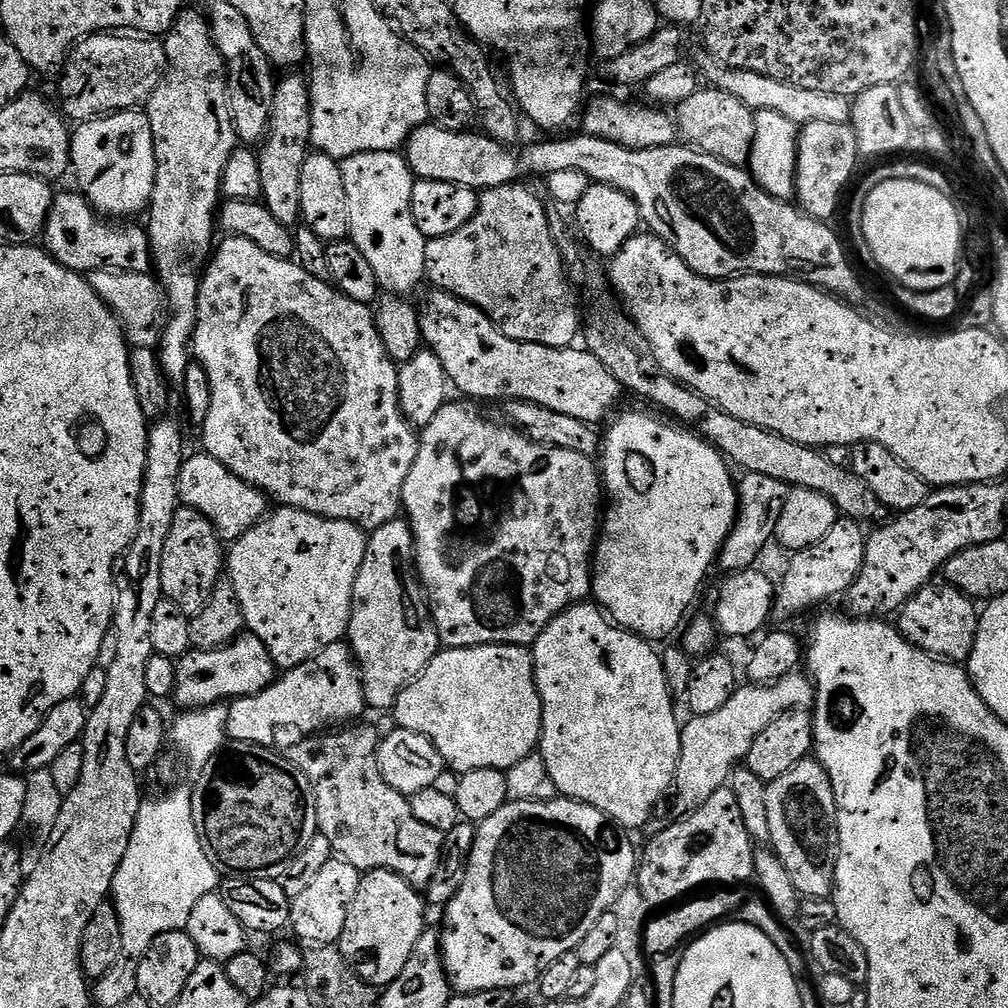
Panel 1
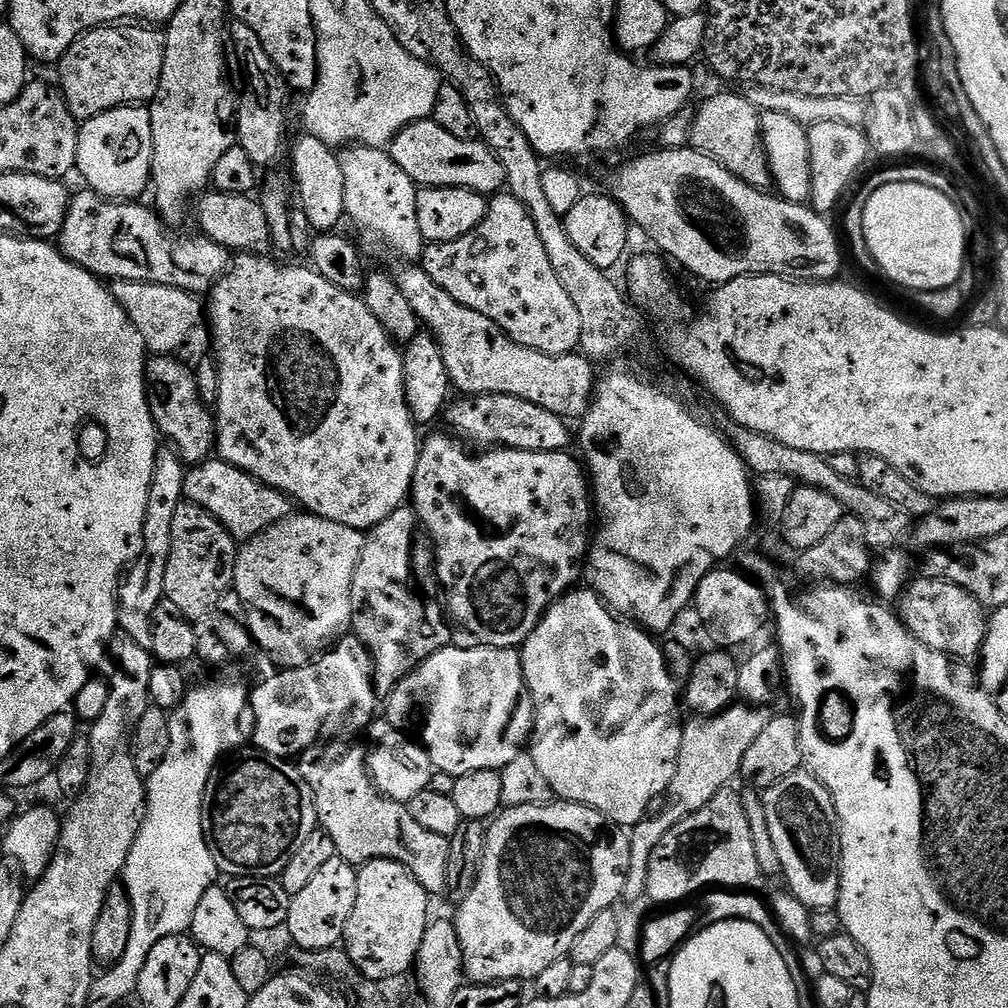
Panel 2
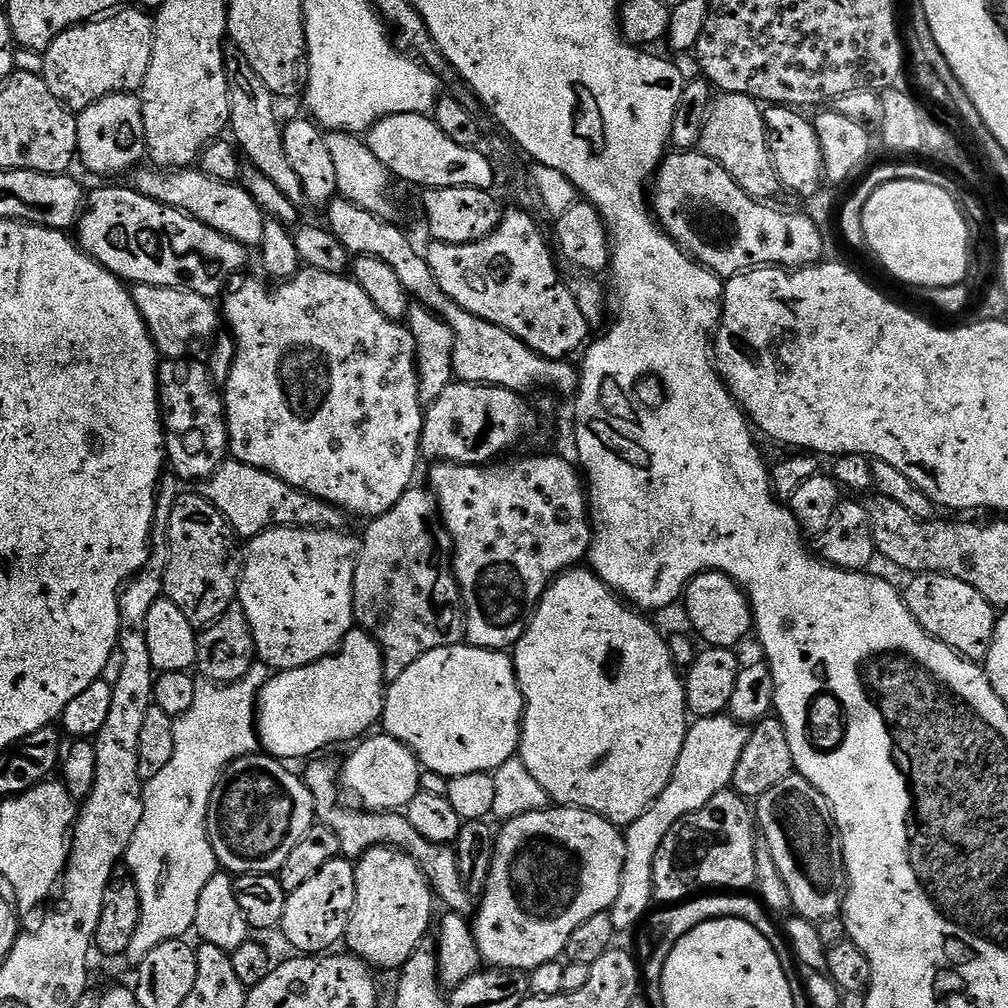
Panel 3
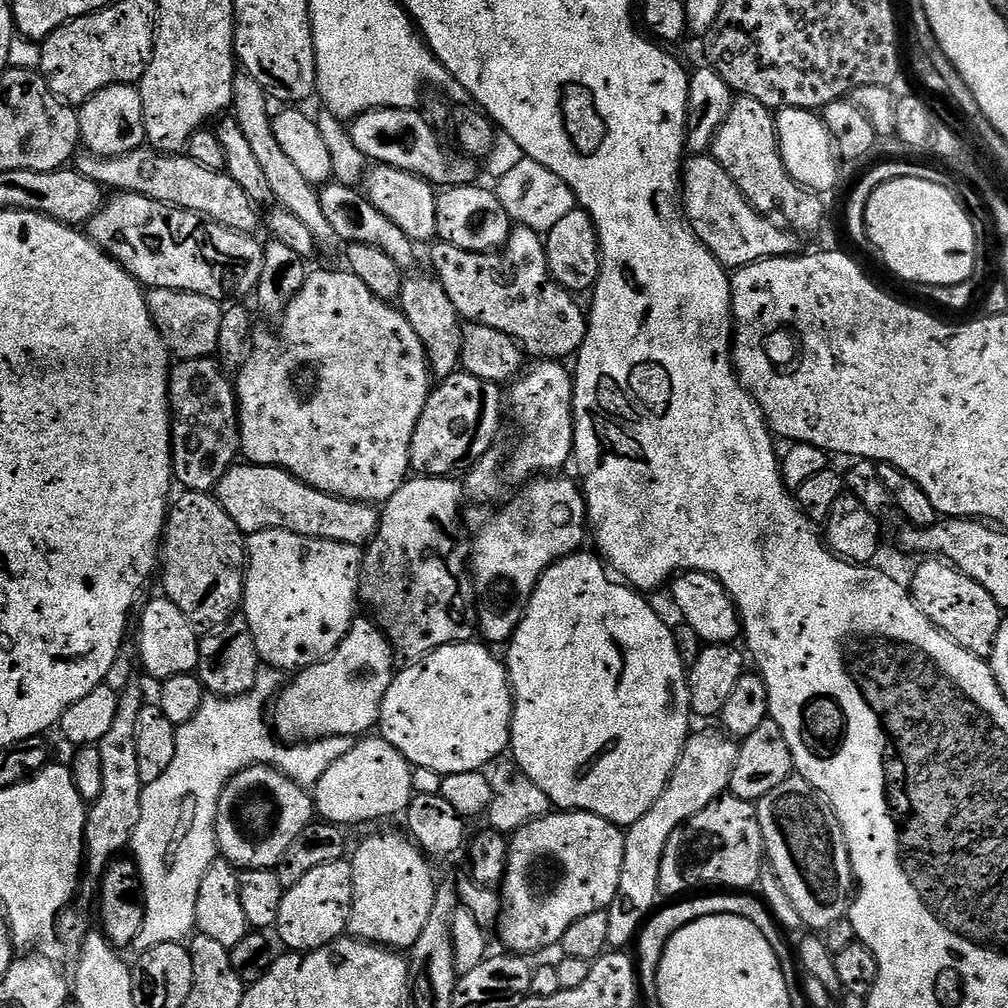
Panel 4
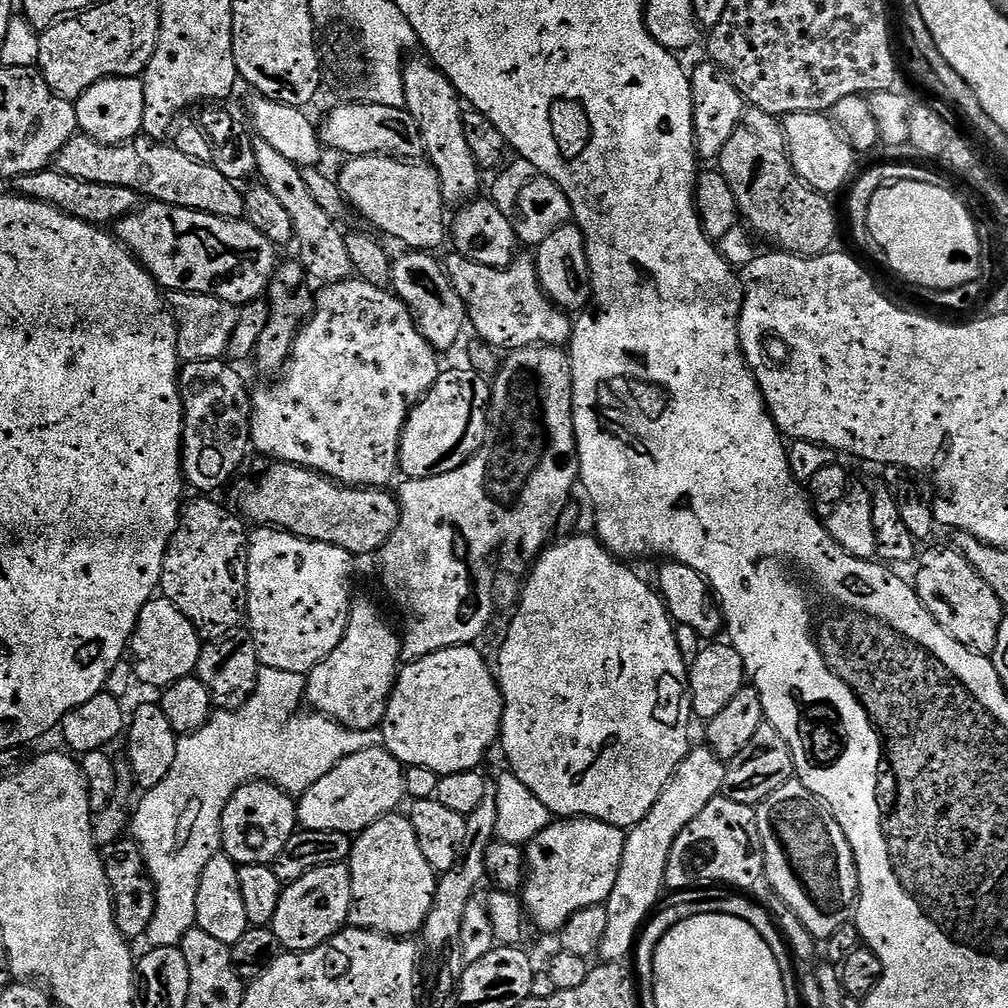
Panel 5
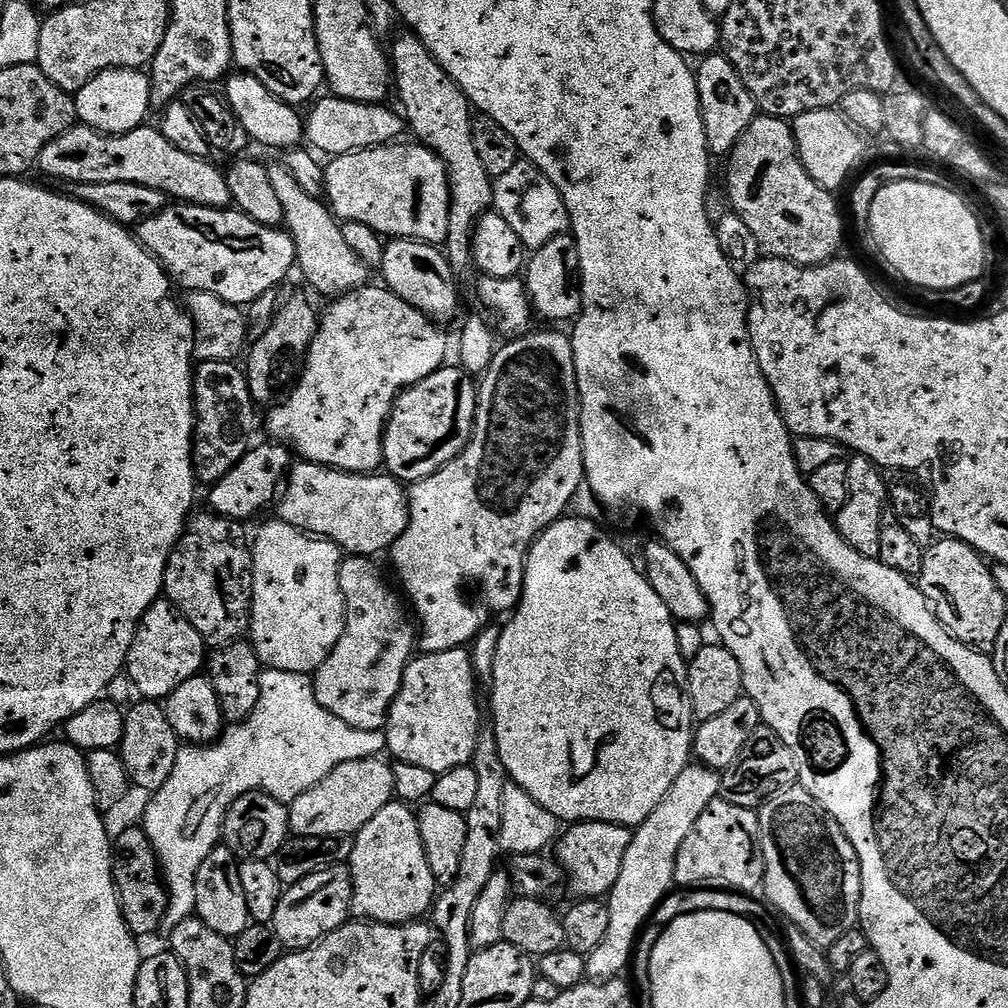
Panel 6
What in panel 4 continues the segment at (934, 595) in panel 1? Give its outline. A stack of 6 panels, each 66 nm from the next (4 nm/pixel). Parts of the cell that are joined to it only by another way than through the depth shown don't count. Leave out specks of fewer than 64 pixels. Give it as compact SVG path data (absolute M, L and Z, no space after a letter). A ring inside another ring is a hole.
M924 558L916 568L916 577L910 583L912 600L920 607L920 613L935 628L940 628L958 646L970 650L976 656L991 657L992 647L996 645L1002 609L978 582L966 578L958 569L952 567L947 560Z

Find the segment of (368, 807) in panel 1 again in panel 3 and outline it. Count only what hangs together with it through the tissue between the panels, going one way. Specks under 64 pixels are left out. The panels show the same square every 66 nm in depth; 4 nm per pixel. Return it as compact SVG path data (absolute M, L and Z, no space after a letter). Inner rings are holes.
M312 758L303 765L303 768L305 768L304 772L302 771L302 779L305 786L310 790L312 801L316 803L317 817L323 823L328 824L330 830L334 830L334 834L338 834L341 853L348 858L359 858L365 852L369 852L371 848L383 848L385 846L405 852L407 856L414 858L416 865L423 870L435 899L439 903L441 900L447 911L471 917L478 904L462 882L456 861L455 847L447 844L435 844L426 838L422 838L422 834L418 834L418 830L414 830L414 826L410 826L407 815L401 814L399 811L373 812L361 810L359 807L356 807L357 809L339 808L336 805L338 764L335 764L332 760L320 759L324 758Z

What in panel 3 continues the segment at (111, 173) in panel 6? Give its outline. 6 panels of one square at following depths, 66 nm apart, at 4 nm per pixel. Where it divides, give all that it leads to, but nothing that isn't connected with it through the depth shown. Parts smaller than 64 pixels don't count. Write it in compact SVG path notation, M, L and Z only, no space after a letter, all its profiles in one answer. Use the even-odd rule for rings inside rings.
M140 166L131 173L130 184L146 198L159 204L165 204L193 216L198 222L210 226L226 238L238 242L249 250L259 249L262 242L262 230L266 213L246 194L239 183L227 184L210 178L199 170L168 170L164 171L155 166Z

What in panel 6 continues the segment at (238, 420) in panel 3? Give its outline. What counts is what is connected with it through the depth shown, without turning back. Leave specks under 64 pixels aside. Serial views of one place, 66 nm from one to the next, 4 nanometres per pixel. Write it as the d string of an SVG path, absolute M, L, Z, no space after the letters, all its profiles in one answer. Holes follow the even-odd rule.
M372 287L357 288L329 303L332 305L319 317L316 337L302 375L287 399L269 411L273 411L268 416L268 432L272 435L269 437L287 446L295 455L297 452L301 461L324 464L340 472L375 473L384 463L384 427L388 425L397 396L445 367L448 340L440 329L443 327L423 316L414 306L402 302L402 298L387 288Z

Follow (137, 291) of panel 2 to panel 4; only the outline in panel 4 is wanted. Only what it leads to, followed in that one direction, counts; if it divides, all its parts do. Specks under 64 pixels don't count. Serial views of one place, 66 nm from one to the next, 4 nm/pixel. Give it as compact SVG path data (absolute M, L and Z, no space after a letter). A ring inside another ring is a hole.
M153 288L147 293L147 297L148 309L164 335L169 353L177 361L212 358L217 355L222 338L222 318L225 314L221 301L212 300L202 294L165 288Z

